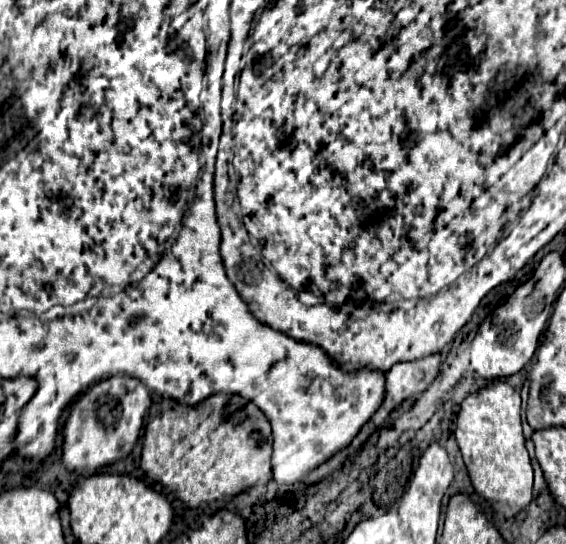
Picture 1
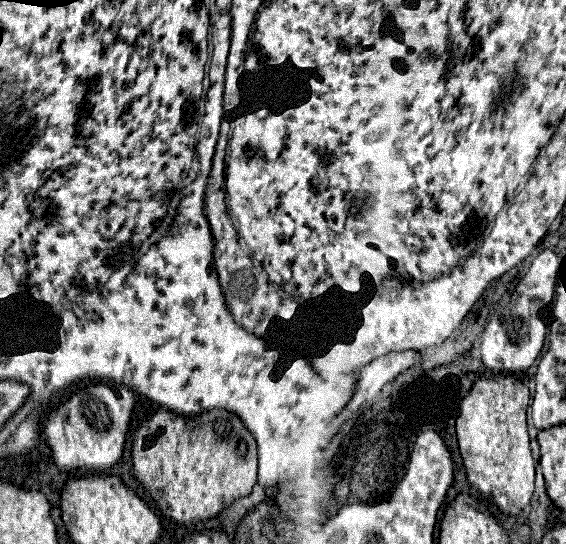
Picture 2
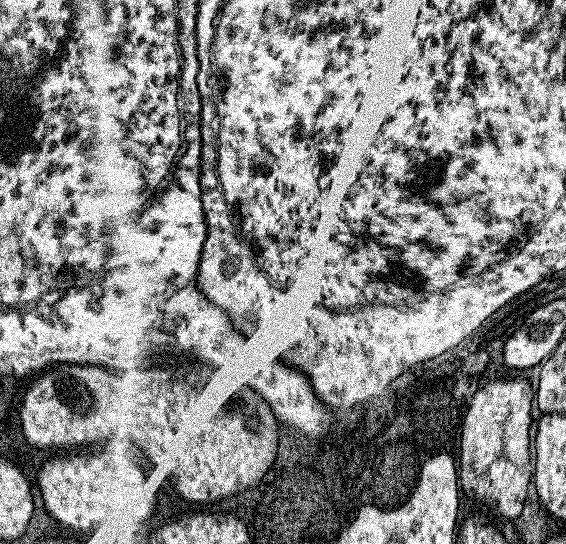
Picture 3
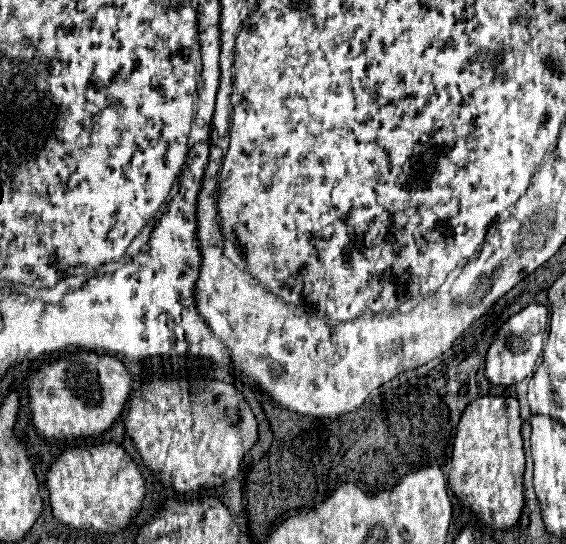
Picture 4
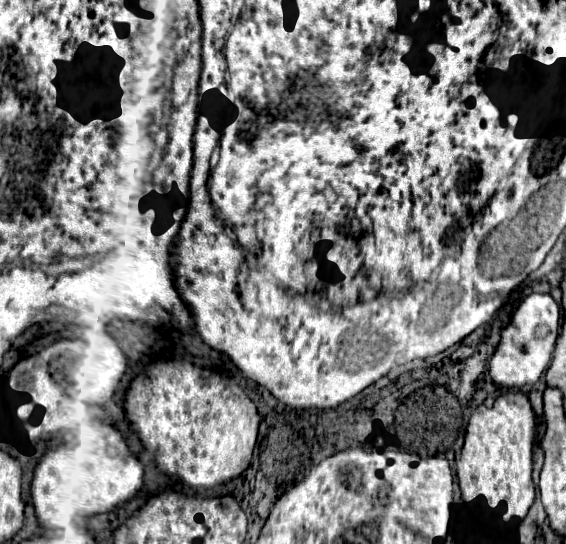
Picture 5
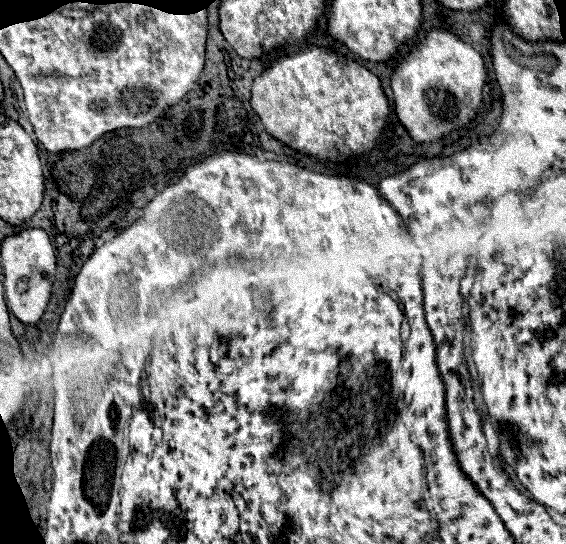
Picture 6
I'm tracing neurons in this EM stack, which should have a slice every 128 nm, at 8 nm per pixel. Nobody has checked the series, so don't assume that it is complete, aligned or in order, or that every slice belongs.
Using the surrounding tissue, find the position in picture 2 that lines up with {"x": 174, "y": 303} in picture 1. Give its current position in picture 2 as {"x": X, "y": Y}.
{"x": 167, "y": 314}

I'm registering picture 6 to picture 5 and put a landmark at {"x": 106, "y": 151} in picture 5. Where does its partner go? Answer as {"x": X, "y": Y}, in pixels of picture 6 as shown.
{"x": 513, "y": 307}

